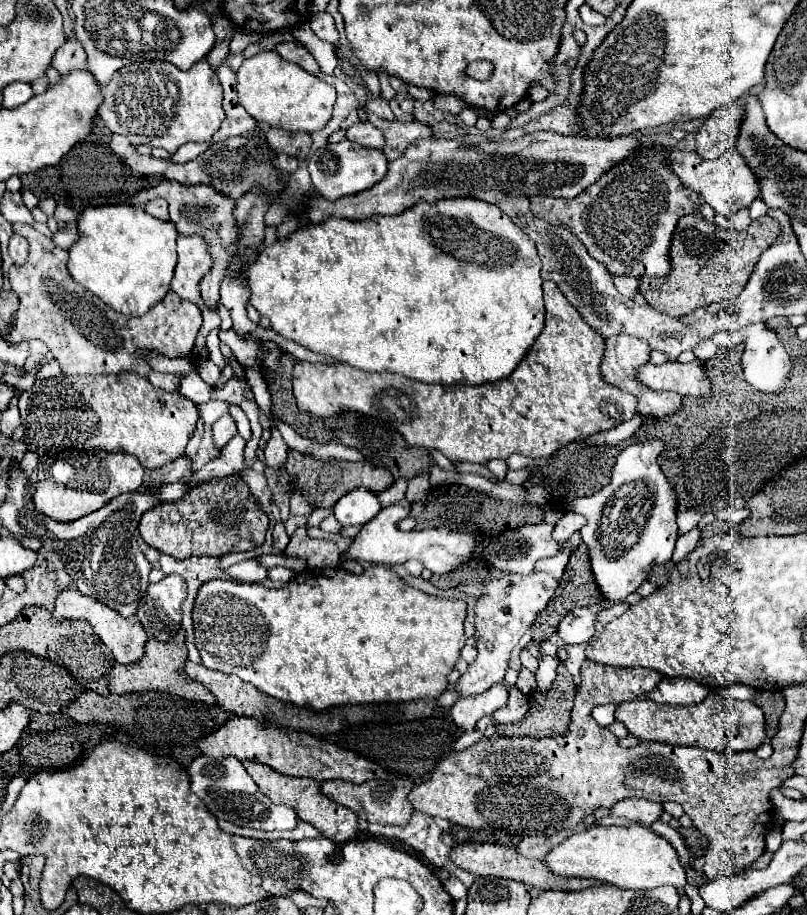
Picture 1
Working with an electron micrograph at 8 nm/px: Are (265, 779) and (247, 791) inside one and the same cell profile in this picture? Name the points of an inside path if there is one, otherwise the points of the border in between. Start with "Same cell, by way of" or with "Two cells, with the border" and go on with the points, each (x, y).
Two cells, with the border (243, 762), (246, 771), (254, 780), (254, 783), (256, 783), (258, 789), (272, 803), (286, 804), (293, 807), (300, 821)

